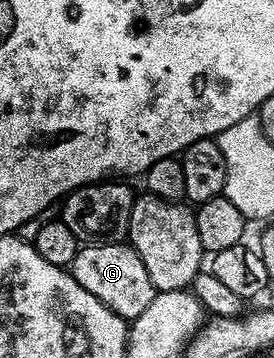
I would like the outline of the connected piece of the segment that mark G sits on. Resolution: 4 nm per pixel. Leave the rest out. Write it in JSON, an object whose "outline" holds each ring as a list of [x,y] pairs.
{"outline":[[[87,243],[80,248],[73,259],[69,271],[89,291],[89,295],[97,295],[105,307],[109,307],[117,315],[125,319],[134,319],[149,307],[156,295],[156,289],[149,279],[149,271],[145,271],[145,263],[137,255],[137,251],[127,243]]]}

